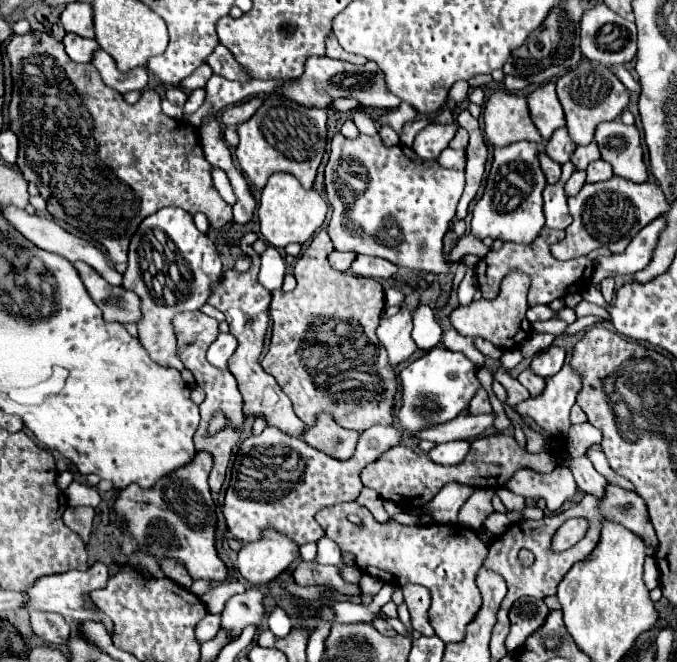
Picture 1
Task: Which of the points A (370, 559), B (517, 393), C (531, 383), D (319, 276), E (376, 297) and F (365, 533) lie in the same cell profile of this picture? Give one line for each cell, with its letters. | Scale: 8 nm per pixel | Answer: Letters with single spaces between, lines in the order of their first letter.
A F
B
C
D E

